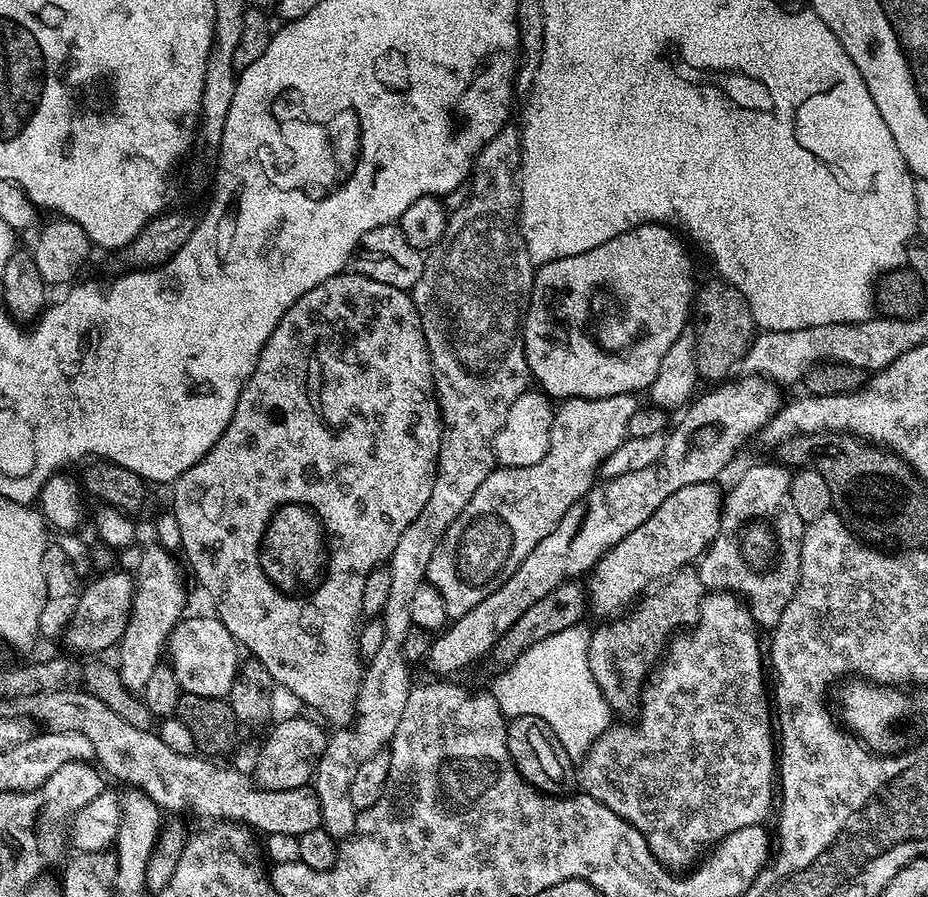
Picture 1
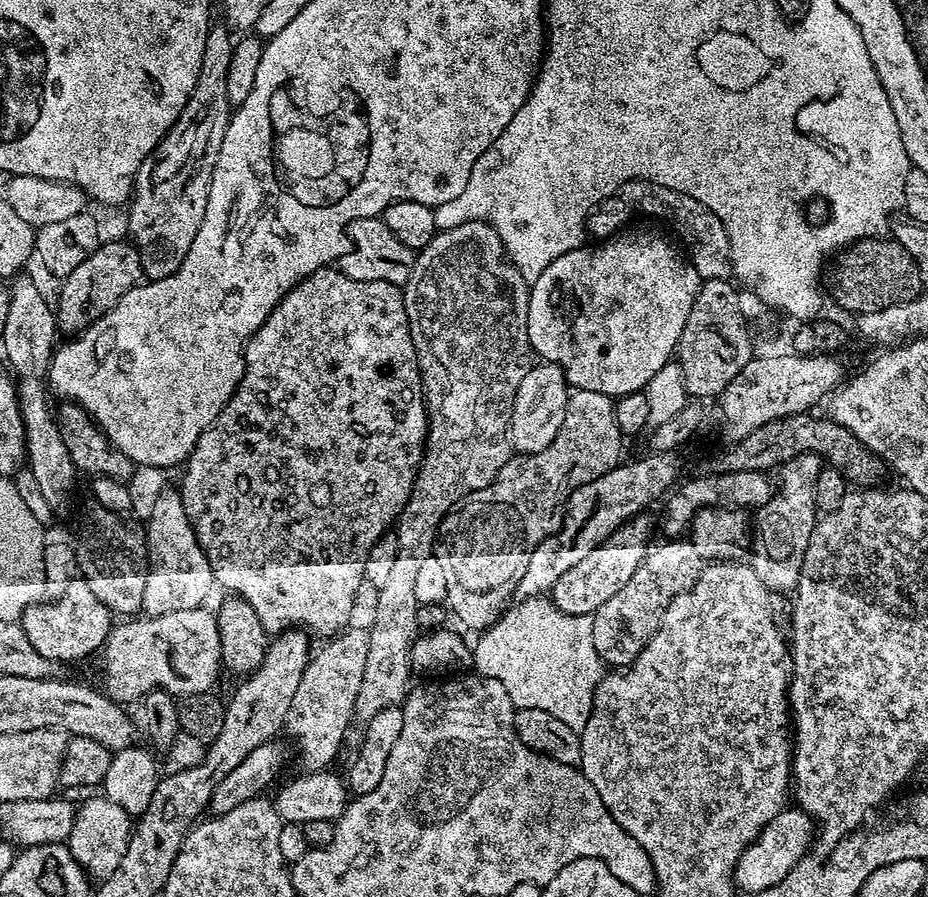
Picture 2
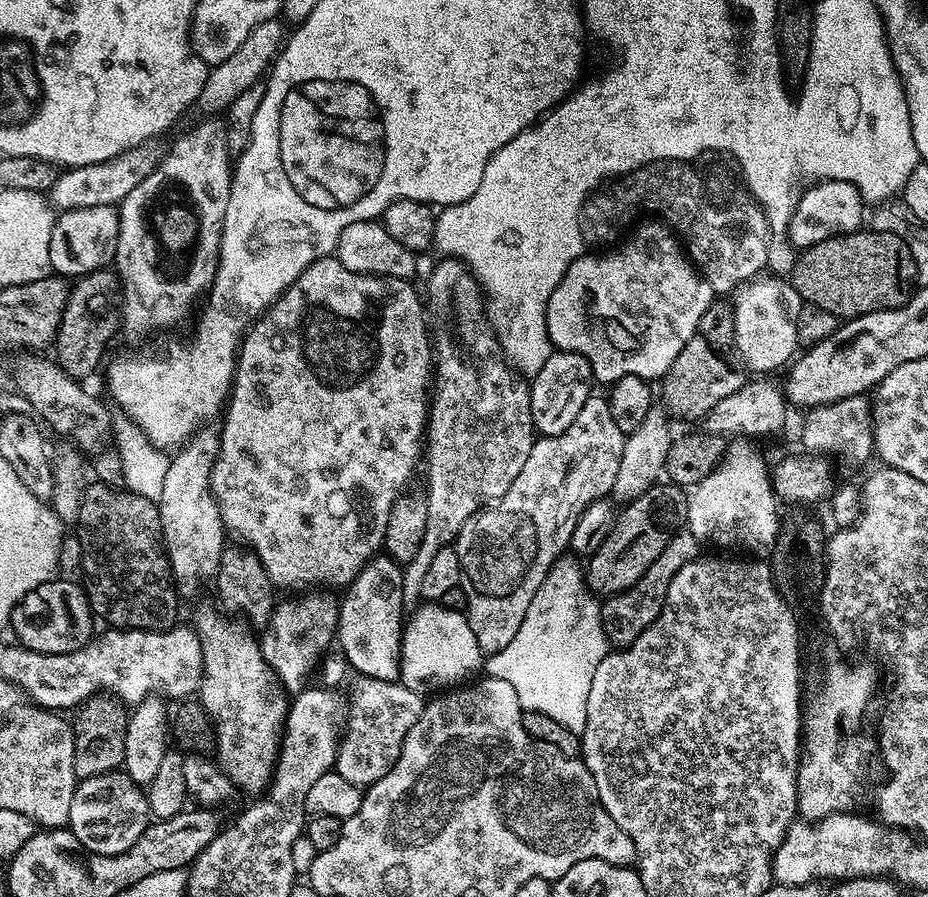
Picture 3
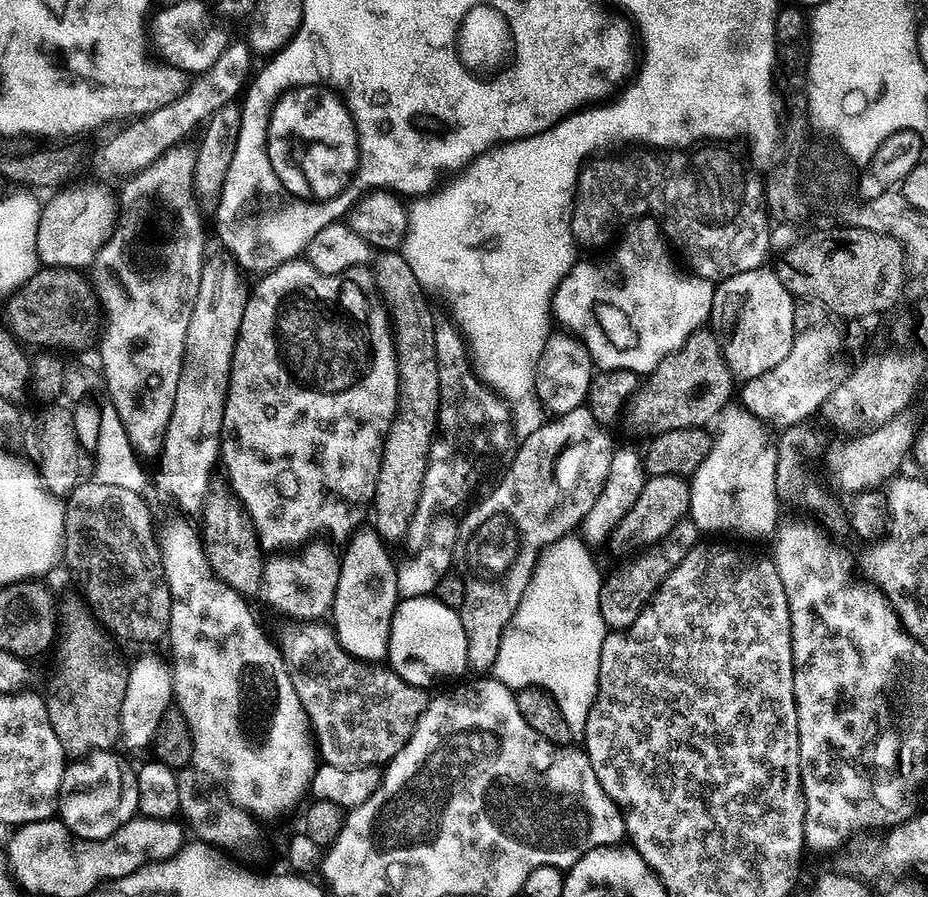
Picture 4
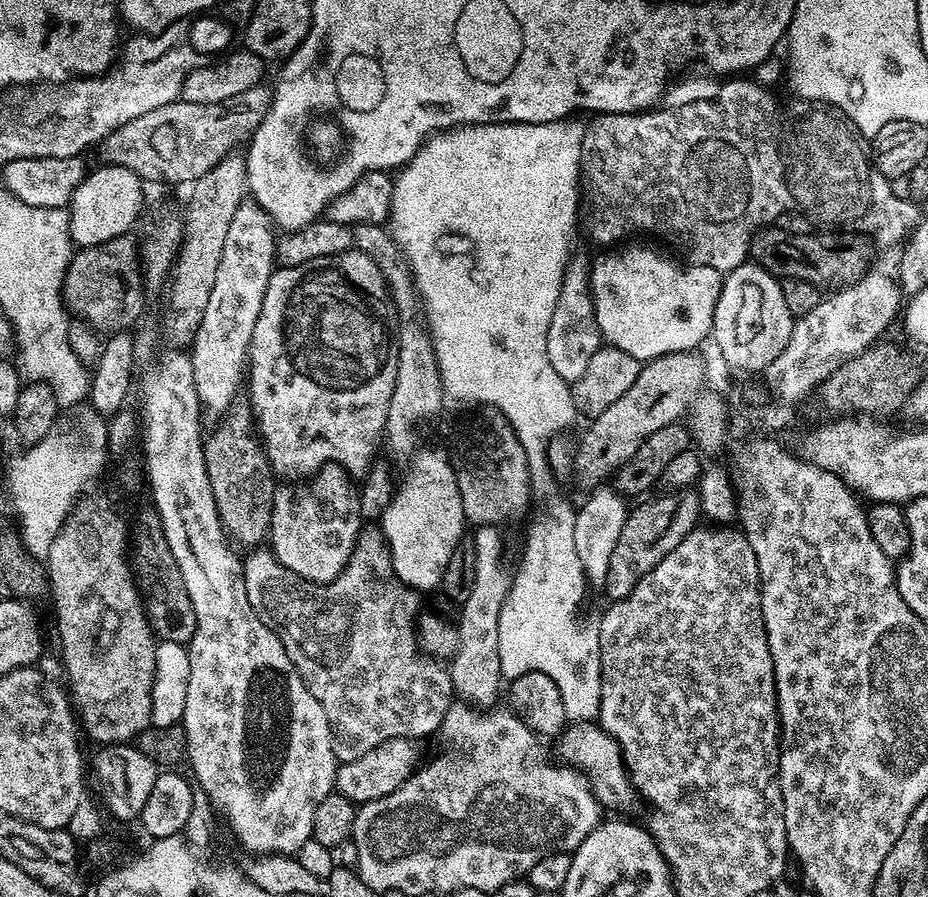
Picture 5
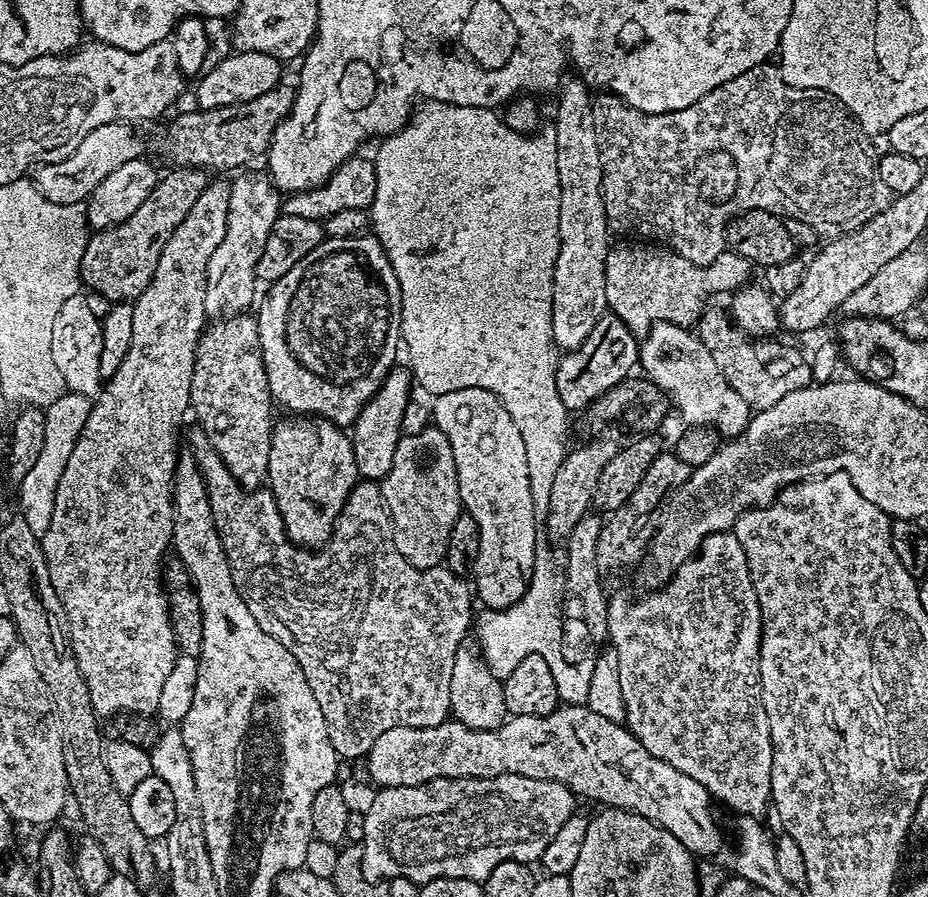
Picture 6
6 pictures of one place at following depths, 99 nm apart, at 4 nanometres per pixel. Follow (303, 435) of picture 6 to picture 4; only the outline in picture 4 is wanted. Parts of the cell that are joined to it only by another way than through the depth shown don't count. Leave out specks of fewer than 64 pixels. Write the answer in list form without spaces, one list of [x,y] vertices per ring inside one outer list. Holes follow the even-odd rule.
[[[305,543],[297,556],[276,556],[264,561],[263,596],[277,613],[288,608],[285,617],[292,612],[304,612],[304,622],[315,621],[312,612],[320,612],[320,608],[331,609],[333,603],[328,601],[328,596],[335,598],[341,568],[338,552],[324,544],[312,543]]]

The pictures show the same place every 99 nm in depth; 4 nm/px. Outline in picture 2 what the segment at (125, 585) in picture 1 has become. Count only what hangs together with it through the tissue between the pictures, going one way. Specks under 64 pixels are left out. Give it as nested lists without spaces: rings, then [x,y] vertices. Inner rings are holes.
[[[81,578],[69,579],[63,588],[64,593],[55,597],[60,608],[48,608],[48,612],[40,612],[39,603],[36,604],[36,612],[26,612],[26,638],[33,644],[34,650],[44,658],[71,662],[70,660],[84,660],[87,656],[95,657],[101,651],[108,632],[113,628],[113,613],[90,592],[90,588]]]

